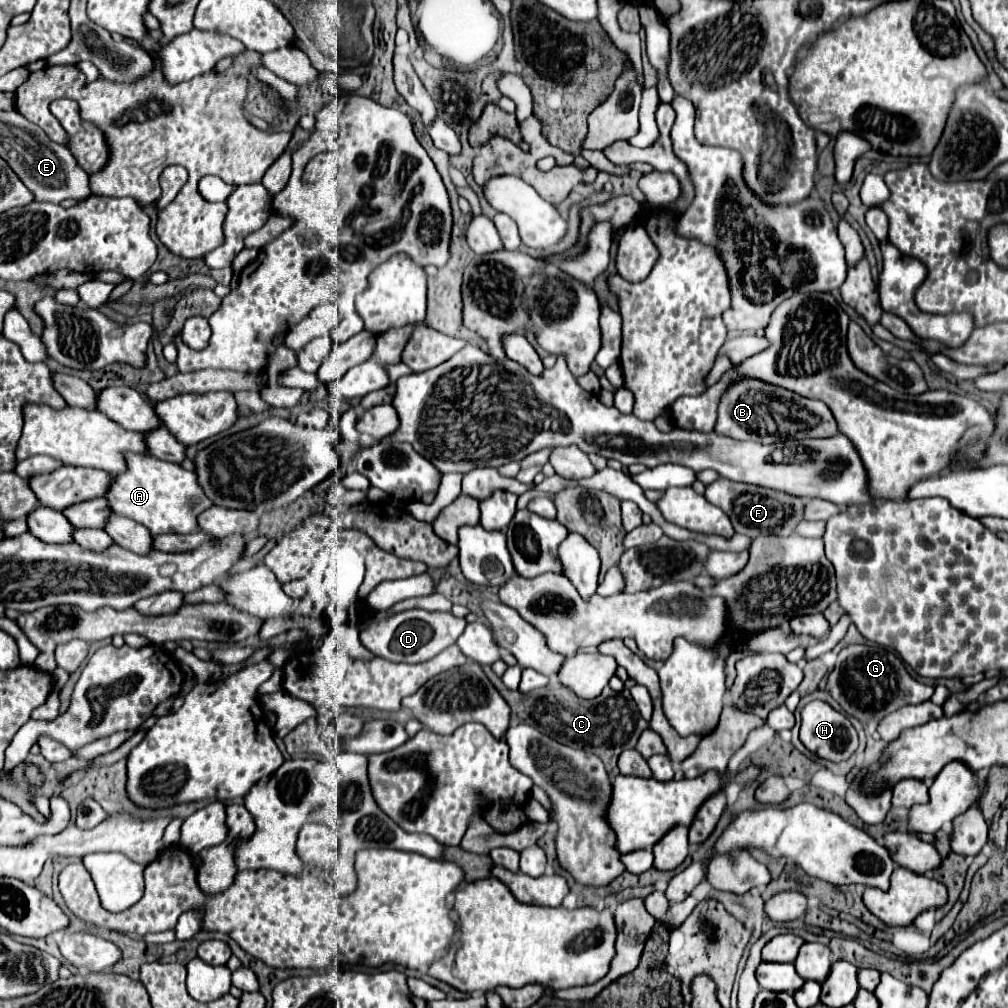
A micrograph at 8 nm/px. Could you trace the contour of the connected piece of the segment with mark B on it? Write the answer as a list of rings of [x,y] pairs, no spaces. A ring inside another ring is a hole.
[[[740,378],[730,384],[718,404],[716,432],[738,438],[738,440],[758,440],[776,442],[788,438],[828,438],[838,434],[838,424],[830,408],[814,398],[798,396],[786,388],[774,386],[758,378]]]

